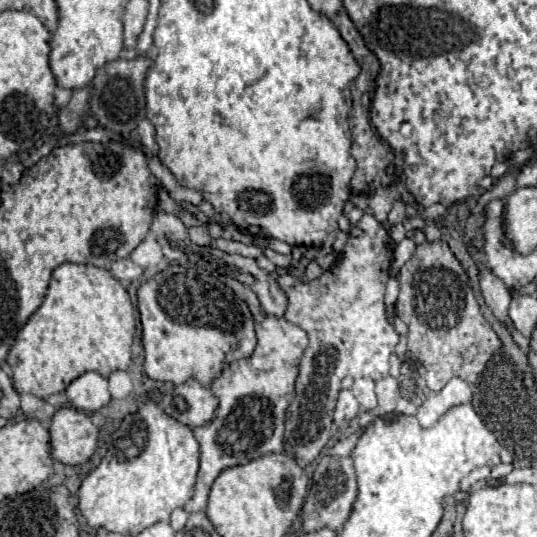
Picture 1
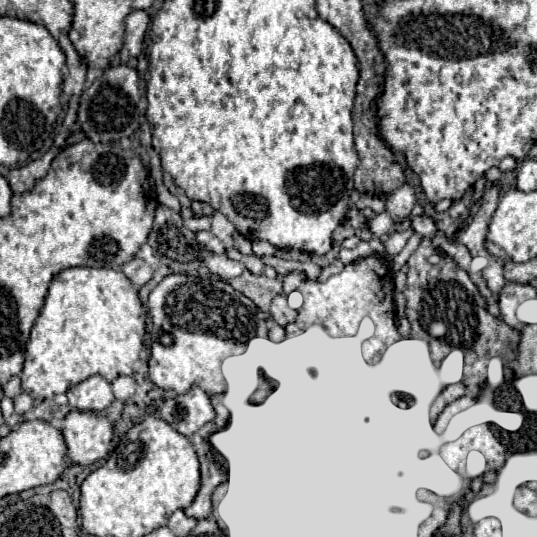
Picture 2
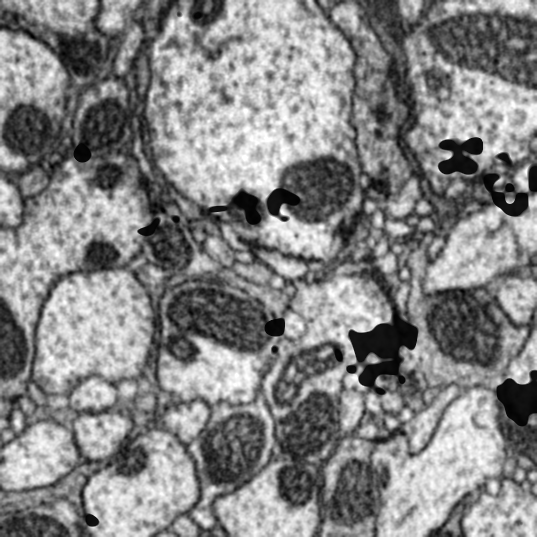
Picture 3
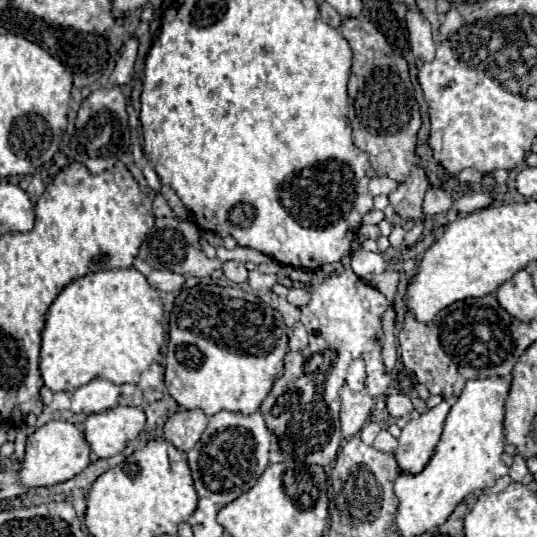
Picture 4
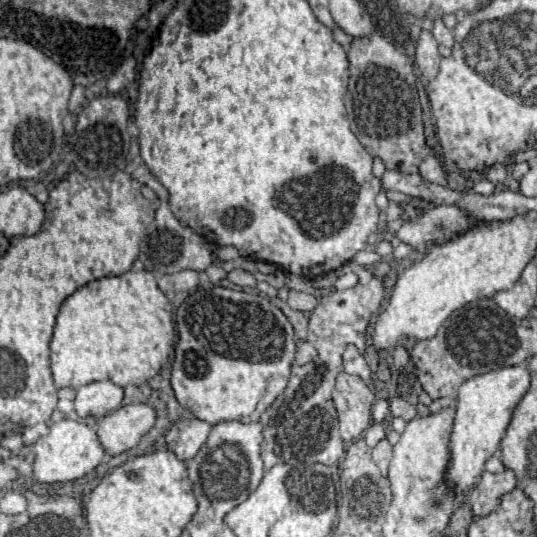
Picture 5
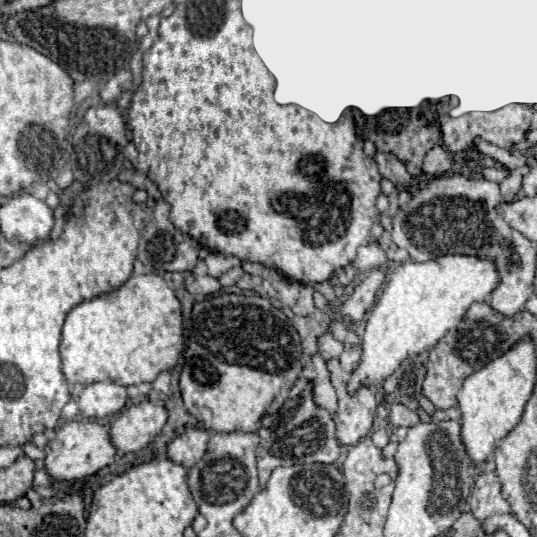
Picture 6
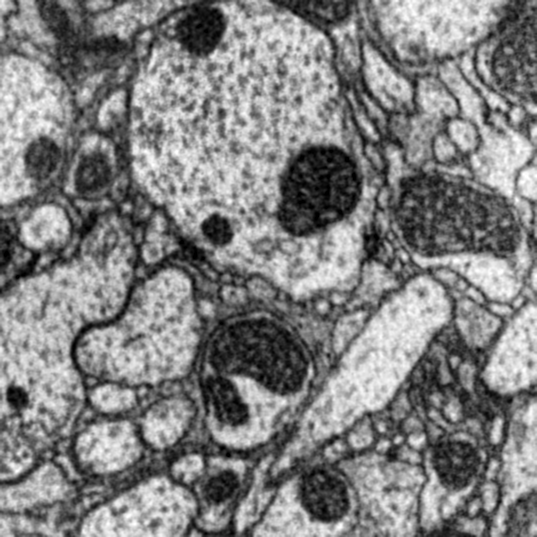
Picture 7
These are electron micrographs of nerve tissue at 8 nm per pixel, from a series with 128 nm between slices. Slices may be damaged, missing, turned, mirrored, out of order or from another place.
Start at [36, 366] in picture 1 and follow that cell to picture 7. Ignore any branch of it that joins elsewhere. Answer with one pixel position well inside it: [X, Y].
[157, 339]

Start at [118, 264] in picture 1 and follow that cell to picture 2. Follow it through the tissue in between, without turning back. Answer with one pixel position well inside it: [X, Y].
[138, 273]

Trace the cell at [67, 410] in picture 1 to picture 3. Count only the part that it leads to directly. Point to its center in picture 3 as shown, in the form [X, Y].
[98, 436]

